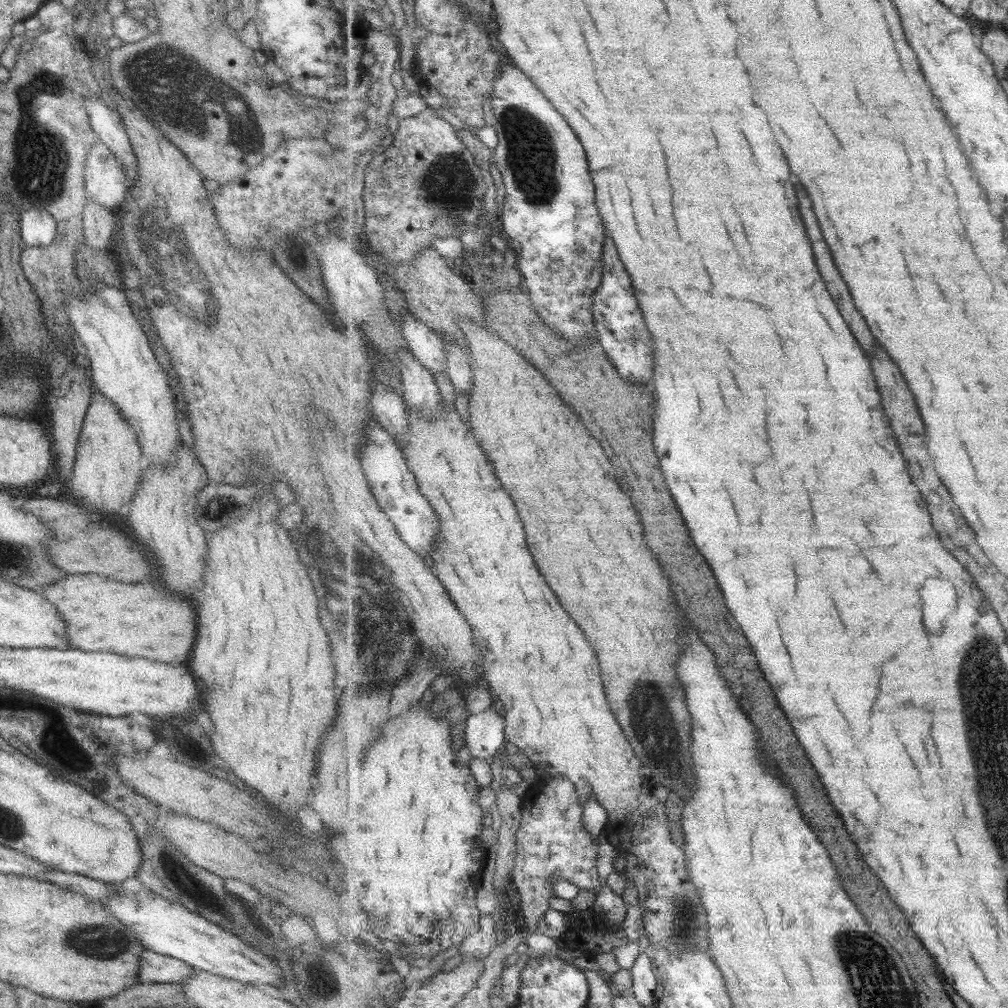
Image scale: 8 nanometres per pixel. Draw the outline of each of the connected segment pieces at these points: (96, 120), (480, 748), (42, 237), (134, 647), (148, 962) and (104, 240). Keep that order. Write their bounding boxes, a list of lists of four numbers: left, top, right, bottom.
[[86,94,137,191],[466,707,506,761],[19,210,56,247],[41,573,196,664],[136,949,196,983],[82,200,116,250]]

